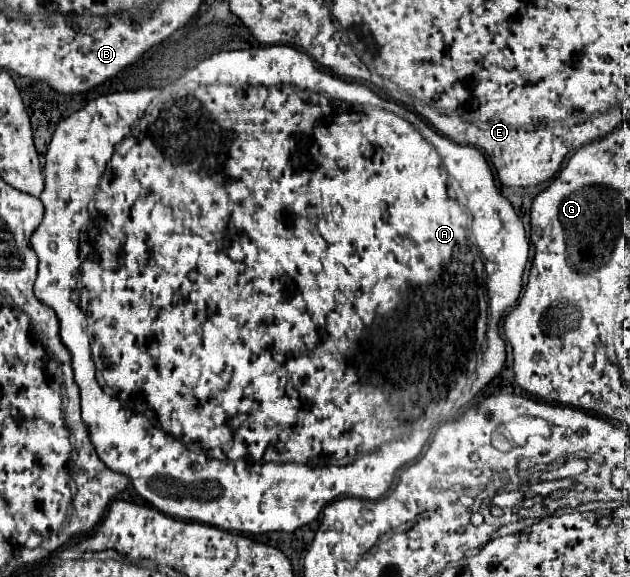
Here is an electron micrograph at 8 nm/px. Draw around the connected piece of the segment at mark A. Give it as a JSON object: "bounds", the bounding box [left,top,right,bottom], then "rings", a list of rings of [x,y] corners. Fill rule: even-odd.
{"bounds":[32,45,530,535],"rings":[[[270,45],[270,46],[265,46],[265,47],[254,47],[254,49],[242,49],[242,50],[229,50],[229,51],[222,51],[222,53],[216,53],[216,55],[212,55],[212,57],[208,57],[208,59],[206,59],[206,61],[202,61],[202,63],[198,63],[198,65],[196,65],[196,67],[194,67],[194,69],[192,69],[192,71],[190,71],[190,73],[188,73],[188,75],[186,75],[186,77],[182,77],[182,79],[180,79],[180,81],[178,81],[178,83],[176,83],[176,85],[170,85],[170,87],[166,87],[166,89],[153,89],[153,88],[142,88],[142,89],[138,89],[138,90],[129,90],[129,91],[122,91],[122,93],[110,93],[110,95],[102,95],[102,97],[98,97],[98,99],[94,99],[94,101],[90,101],[90,103],[86,103],[86,105],[84,105],[84,107],[82,107],[82,109],[80,109],[80,111],[76,111],[76,113],[72,113],[72,115],[70,115],[70,117],[68,117],[68,119],[64,119],[64,121],[60,121],[60,123],[58,123],[58,127],[56,127],[56,131],[54,131],[54,135],[52,135],[52,141],[50,141],[50,145],[48,145],[48,153],[46,153],[46,165],[44,165],[44,181],[46,181],[46,185],[44,185],[44,191],[42,191],[42,195],[40,195],[40,201],[42,201],[42,203],[44,203],[44,207],[46,207],[46,213],[44,213],[44,219],[42,219],[42,223],[40,223],[40,225],[38,225],[38,229],[36,229],[36,231],[34,231],[34,233],[32,233],[32,247],[34,247],[34,251],[36,251],[36,255],[38,255],[38,259],[40,259],[40,265],[38,265],[38,279],[36,279],[36,283],[34,283],[34,295],[36,295],[36,297],[38,297],[38,299],[40,299],[40,301],[42,301],[42,303],[46,303],[46,305],[50,305],[50,307],[52,307],[52,309],[54,309],[54,311],[56,311],[56,315],[58,315],[58,321],[60,321],[60,337],[62,337],[62,343],[64,343],[64,345],[66,345],[66,347],[68,347],[68,351],[70,351],[70,353],[72,353],[72,369],[74,369],[74,379],[76,379],[76,383],[78,383],[78,387],[80,387],[80,395],[82,395],[82,419],[84,419],[84,423],[86,423],[86,425],[88,425],[88,429],[90,429],[90,439],[92,439],[92,443],[94,443],[94,447],[96,447],[96,453],[98,453],[98,457],[100,457],[100,459],[102,459],[102,463],[104,463],[104,465],[106,465],[106,467],[108,467],[108,469],[112,469],[112,471],[118,471],[118,473],[124,473],[124,475],[128,475],[128,477],[130,477],[130,481],[132,481],[132,485],[134,485],[134,489],[136,489],[136,491],[138,491],[138,493],[140,493],[140,495],[142,495],[142,497],[144,497],[144,499],[146,499],[146,501],[150,501],[150,503],[152,503],[152,505],[154,505],[154,507],[156,507],[156,509],[158,509],[158,511],[162,511],[162,513],[166,513],[166,515],[172,515],[172,517],[178,517],[178,519],[186,519],[186,521],[198,521],[198,523],[206,523],[206,525],[214,525],[214,527],[220,527],[220,529],[224,529],[224,531],[230,531],[230,532],[235,532],[235,533],[238,533],[238,531],[240,531],[240,534],[247,534],[247,535],[256,535],[256,534],[261,534],[261,533],[268,533],[268,531],[288,531],[288,533],[290,533],[290,531],[296,531],[296,529],[298,529],[298,527],[302,527],[302,525],[308,525],[308,523],[310,523],[310,521],[314,521],[314,519],[316,519],[316,517],[318,517],[318,515],[320,515],[320,511],[322,511],[322,509],[324,509],[324,507],[326,507],[326,503],[330,503],[330,501],[334,501],[334,499],[338,499],[338,497],[358,497],[358,499],[380,499],[380,497],[382,497],[382,495],[384,495],[384,493],[386,493],[386,491],[388,491],[388,487],[390,487],[390,483],[392,483],[392,479],[394,479],[394,473],[396,473],[396,471],[398,471],[398,469],[400,469],[400,467],[402,467],[402,465],[406,465],[406,463],[412,463],[412,461],[414,461],[414,459],[416,459],[416,457],[418,457],[418,455],[420,455],[420,451],[422,451],[422,447],[424,447],[424,443],[426,443],[426,441],[428,441],[428,439],[429,439],[429,437],[431,437],[431,435],[432,435],[432,432],[433,432],[433,431],[434,431],[434,430],[435,430],[435,428],[437,428],[437,427],[438,427],[438,426],[439,426],[439,425],[440,425],[440,424],[441,424],[441,423],[443,423],[443,422],[446,422],[446,421],[449,421],[449,420],[453,420],[453,419],[455,419],[455,418],[456,418],[456,417],[457,417],[457,415],[458,415],[458,413],[459,413],[459,412],[460,412],[460,409],[461,409],[461,408],[463,408],[463,407],[465,407],[465,406],[467,406],[467,405],[468,405],[468,403],[469,403],[469,402],[470,402],[470,401],[471,401],[471,400],[472,400],[472,399],[473,399],[473,398],[474,398],[474,397],[475,397],[475,395],[476,395],[476,394],[477,394],[477,393],[479,393],[479,392],[480,392],[480,391],[481,391],[481,390],[482,390],[482,389],[483,389],[483,388],[484,388],[484,387],[485,387],[485,386],[487,386],[487,385],[488,385],[488,384],[489,384],[489,383],[490,383],[490,382],[491,382],[491,380],[492,380],[492,379],[494,379],[494,378],[495,378],[495,377],[496,377],[496,376],[497,376],[497,375],[498,375],[498,374],[499,374],[499,373],[500,373],[500,371],[501,371],[501,369],[502,369],[502,367],[504,367],[504,359],[506,359],[506,353],[504,353],[504,339],[502,339],[502,337],[500,337],[500,333],[498,333],[498,323],[500,323],[500,319],[502,319],[502,317],[504,317],[504,313],[506,313],[506,311],[508,311],[508,309],[510,309],[510,307],[512,307],[512,305],[514,305],[514,303],[516,303],[516,299],[518,299],[518,295],[520,295],[520,291],[522,291],[522,275],[524,275],[524,267],[526,267],[526,261],[528,261],[528,247],[530,247],[530,245],[528,245],[528,239],[526,239],[526,231],[524,231],[524,225],[522,225],[522,221],[520,221],[520,217],[518,217],[518,215],[516,215],[516,211],[514,211],[514,207],[512,207],[512,205],[510,205],[510,201],[508,201],[508,199],[506,199],[506,197],[504,197],[504,195],[502,195],[502,193],[500,193],[500,189],[498,189],[498,187],[496,187],[496,183],[494,183],[494,175],[492,175],[492,171],[490,171],[490,167],[488,167],[488,163],[486,163],[486,159],[484,159],[484,155],[482,155],[482,153],[480,153],[480,151],[478,151],[478,149],[476,149],[476,147],[470,147],[470,145],[460,145],[460,143],[456,143],[456,141],[452,141],[452,139],[448,139],[448,137],[444,137],[444,135],[442,135],[442,134],[440,134],[440,133],[438,133],[438,132],[437,132],[437,131],[436,131],[436,130],[434,130],[434,129],[433,129],[433,128],[432,128],[432,127],[431,127],[431,126],[430,126],[430,125],[429,125],[429,124],[427,124],[427,123],[426,123],[426,122],[425,122],[425,121],[424,121],[424,120],[423,120],[423,119],[421,119],[421,118],[420,118],[420,116],[418,116],[418,115],[417,115],[417,114],[415,114],[415,113],[414,113],[414,112],[412,112],[412,111],[411,111],[411,110],[409,110],[409,111],[410,111],[410,112],[408,112],[408,111],[406,111],[406,110],[407,110],[407,109],[408,109],[408,108],[406,108],[406,107],[402,107],[402,105],[398,105],[398,103],[392,103],[392,101],[388,101],[388,99],[382,99],[382,97],[380,97],[380,95],[378,95],[378,93],[376,93],[376,91],[372,91],[372,89],[370,89],[370,87],[368,87],[368,85],[364,85],[364,83],[358,83],[358,81],[346,81],[346,79],[340,79],[340,77],[336,77],[336,75],[332,75],[332,73],[330,73],[330,71],[326,71],[326,69],[320,69],[320,67],[318,67],[318,65],[316,65],[316,63],[314,63],[314,59],[312,59],[312,57],[310,57],[310,55],[308,55],[308,53],[306,53],[306,51],[300,51],[300,49],[294,49],[294,47],[288,47],[288,45]],[[380,105],[392,105],[392,111],[384,111],[384,109],[380,109]],[[92,199],[94,199],[94,209],[96,209],[96,217],[94,217],[94,219],[92,219],[92,221],[88,221],[88,217],[90,217],[90,215],[88,215],[88,203],[90,203],[90,201],[92,201]],[[80,271],[82,271],[82,283],[84,283],[84,287],[82,287],[82,291],[80,291],[80,295],[82,295],[82,301],[80,301],[80,305],[82,305],[82,311],[84,311],[84,313],[82,313],[82,311],[80,311],[80,305],[79,305],[79,279],[78,279],[78,278],[80,278]],[[406,287],[422,287],[422,289],[418,289],[418,293],[414,293],[414,301],[406,301],[406,309],[398,309],[398,305],[402,305],[402,301],[403,301],[403,298],[404,298],[404,292],[405,292],[405,290],[406,290]],[[478,325],[482,325],[482,343],[480,343],[480,341],[478,341],[478,335],[476,335],[476,333],[478,333]],[[478,356],[479,356],[479,357],[480,357],[480,358],[482,358],[482,363],[480,363],[480,365],[479,365],[479,367],[477,367],[477,368],[476,368],[476,366],[477,366],[477,359],[478,359]],[[92,357],[94,357],[94,359],[96,359],[96,361],[100,361],[100,369],[102,369],[102,377],[104,377],[104,381],[106,381],[106,385],[108,385],[108,387],[110,387],[110,389],[112,389],[112,393],[114,393],[114,395],[116,395],[116,399],[114,399],[114,397],[110,397],[110,395],[106,395],[106,393],[104,393],[104,389],[102,389],[102,387],[100,387],[100,385],[98,385],[98,381],[96,381],[96,375],[94,375],[94,373],[96,373],[96,367],[94,367],[94,361],[93,361],[93,359],[92,359]],[[358,453],[366,453],[366,455],[362,455],[362,457],[358,457],[358,459],[356,459],[356,461],[354,461],[354,463],[350,463],[350,464],[348,464],[348,465],[342,465],[342,466],[335,466],[335,465],[331,465],[331,464],[325,464],[325,465],[323,465],[323,466],[322,466],[322,465],[321,465],[321,466],[318,466],[318,465],[313,465],[313,464],[310,464],[310,465],[309,465],[309,464],[303,464],[303,465],[298,465],[298,463],[310,463],[310,461],[314,461],[314,459],[342,459],[342,457],[354,457],[354,455],[358,455]]]}

